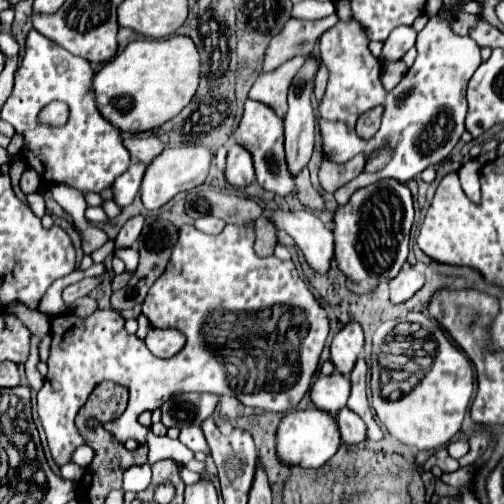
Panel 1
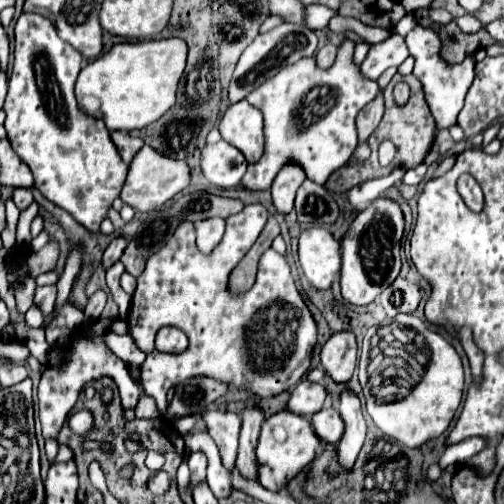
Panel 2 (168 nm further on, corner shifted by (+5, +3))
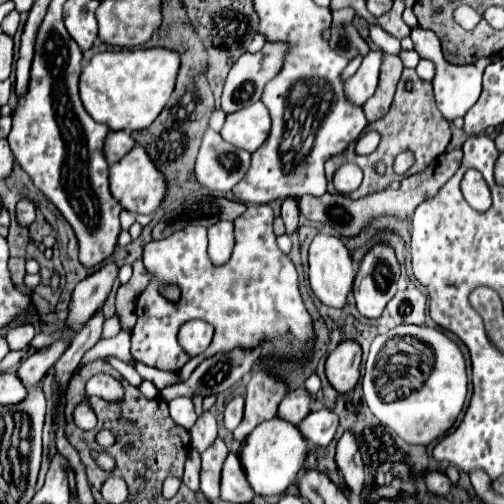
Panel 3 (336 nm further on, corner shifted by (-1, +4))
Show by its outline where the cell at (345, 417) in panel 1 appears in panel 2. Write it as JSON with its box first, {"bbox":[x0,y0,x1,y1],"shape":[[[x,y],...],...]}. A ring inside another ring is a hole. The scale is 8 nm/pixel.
{"bbox":[310,406,344,442],"shape":[[[332,406],[316,412],[310,420],[318,436],[322,436],[322,440],[326,442],[340,442],[340,438],[344,436],[344,420],[340,418],[338,410]]]}

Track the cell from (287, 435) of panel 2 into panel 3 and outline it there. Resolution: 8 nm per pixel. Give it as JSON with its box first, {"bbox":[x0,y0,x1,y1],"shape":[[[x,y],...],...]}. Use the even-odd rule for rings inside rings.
{"bbox":[238,417,308,497],"shape":[[[278,417],[260,423],[238,447],[238,459],[244,467],[246,479],[254,491],[254,495],[262,497],[278,497],[282,495],[296,479],[298,471],[302,469],[302,463],[306,459],[308,445],[300,437],[300,431],[296,425],[286,423]]]}

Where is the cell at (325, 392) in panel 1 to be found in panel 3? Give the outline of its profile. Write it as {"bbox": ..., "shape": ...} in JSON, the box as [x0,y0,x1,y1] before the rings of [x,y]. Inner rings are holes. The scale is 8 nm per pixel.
{"bbox":[276,389,312,425],"shape":[[[294,389],[280,401],[276,417],[298,425],[310,413],[310,403],[312,403],[312,397],[308,395],[306,389]]]}

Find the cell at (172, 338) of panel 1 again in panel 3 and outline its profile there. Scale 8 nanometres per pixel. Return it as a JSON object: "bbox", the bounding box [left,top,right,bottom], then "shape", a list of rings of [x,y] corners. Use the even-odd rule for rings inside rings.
{"bbox":[178,319,214,357],"shape":[[[200,319],[184,323],[178,333],[178,341],[190,357],[202,355],[208,349],[208,345],[212,343],[212,337],[214,337],[214,327]]]}

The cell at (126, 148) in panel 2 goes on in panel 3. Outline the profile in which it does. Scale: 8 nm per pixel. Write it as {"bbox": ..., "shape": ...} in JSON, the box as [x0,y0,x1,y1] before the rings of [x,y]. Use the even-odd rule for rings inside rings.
{"bbox":[104,131,136,163],"shape":[[[110,131],[104,141],[104,157],[108,163],[120,161],[132,147],[136,147],[136,141],[126,131]]]}

